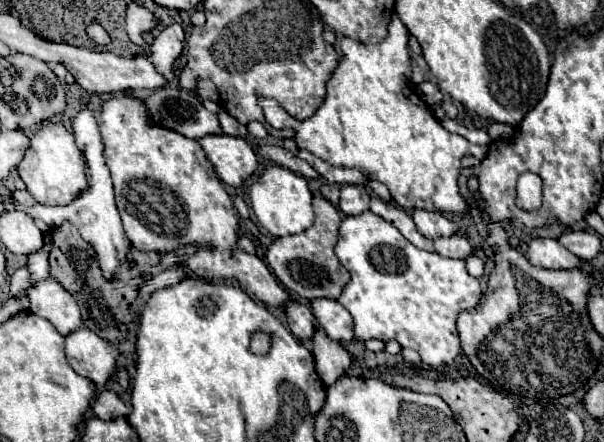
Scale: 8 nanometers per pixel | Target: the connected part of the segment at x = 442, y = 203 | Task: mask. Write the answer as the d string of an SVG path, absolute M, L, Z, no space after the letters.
M393 16L391 22L389 22L389 32L387 32L387 36L385 36L381 42L377 42L377 44L365 44L365 42L353 40L353 38L343 38L343 42L345 42L345 62L341 62L341 64L337 66L337 70L333 72L331 80L327 82L327 96L325 96L323 104L317 108L317 112L315 112L311 118L307 118L307 120L303 120L303 122L297 122L297 128L295 128L295 130L297 130L297 136L295 136L297 148L299 148L299 150L309 150L311 154L319 156L321 160L325 160L325 162L331 164L331 166L355 168L355 170L363 172L369 180L377 180L377 182L385 184L385 186L389 188L391 196L393 196L393 202L399 204L399 206L405 208L405 210L423 208L423 210L437 210L437 212L447 212L447 214L467 214L467 212L469 212L469 210L467 210L467 202L465 202L465 198L461 196L461 188L459 188L461 158L467 156L467 154L471 154L471 156L475 156L477 160L483 160L483 158L487 156L487 150L489 150L489 148L487 148L487 146L473 144L473 142L469 142L467 138L463 138L463 136L459 136L459 134L451 134L449 130L445 130L445 128L437 122L437 118L431 116L431 114L423 108L423 102L419 100L419 96L417 96L415 92L411 92L411 94L407 92L407 86L405 86L403 78L405 78L405 74L411 74L411 60L409 60L409 50L407 50L407 28L403 26L403 22L401 22L397 16Z

